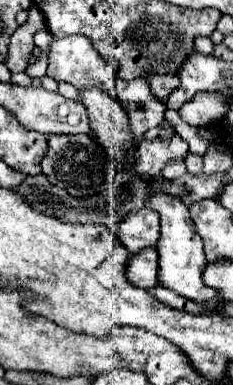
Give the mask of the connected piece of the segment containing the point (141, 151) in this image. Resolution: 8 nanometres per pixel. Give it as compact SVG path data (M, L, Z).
M175 134L169 144L161 142L159 138L155 138L155 142L141 140L137 144L135 154L137 154L137 160L135 160L137 172L149 178L159 178L163 168L169 162L183 162L185 156L189 154L189 148L187 148L187 142L183 142Z

